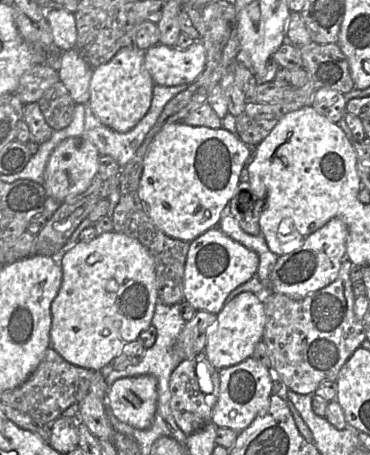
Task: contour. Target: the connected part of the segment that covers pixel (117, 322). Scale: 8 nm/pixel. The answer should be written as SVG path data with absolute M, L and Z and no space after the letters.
M112 231L98 235L89 242L78 240L75 245L64 254L61 260L61 267L63 272L62 284L57 296L51 304L52 324L50 329L50 346L67 362L77 367L101 371L106 366L110 365L111 361L122 352L126 344L139 339L139 335L152 326L155 307L159 302L154 260L147 248L137 239Z

